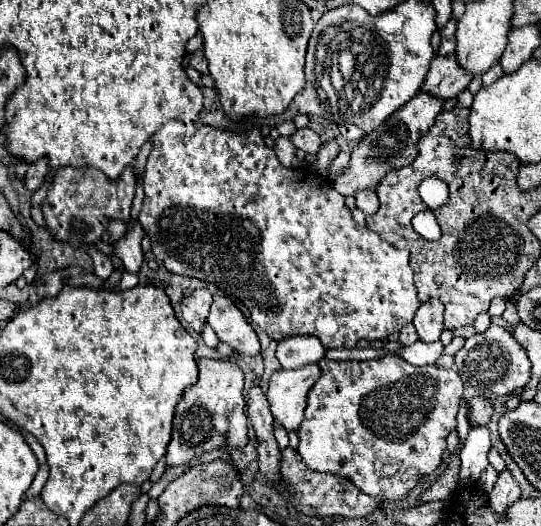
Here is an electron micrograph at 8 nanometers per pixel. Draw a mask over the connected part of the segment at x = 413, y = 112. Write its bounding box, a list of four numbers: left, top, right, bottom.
[333,92,445,196]

